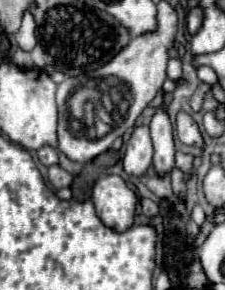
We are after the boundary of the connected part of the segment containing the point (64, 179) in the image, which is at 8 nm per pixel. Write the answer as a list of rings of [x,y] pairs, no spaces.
[[[55,164],[55,166],[49,168],[49,182],[53,184],[53,188],[59,190],[59,188],[65,188],[65,186],[71,186],[73,176],[69,172],[65,172],[59,164]]]

